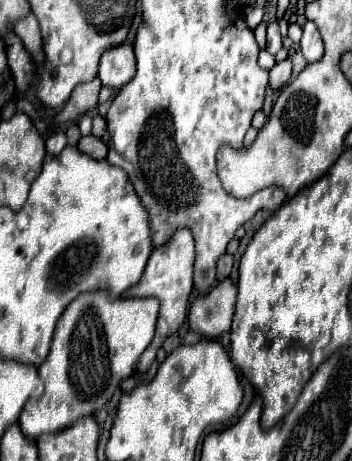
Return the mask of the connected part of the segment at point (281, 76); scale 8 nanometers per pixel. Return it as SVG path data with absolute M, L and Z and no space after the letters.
M287 58L287 60L283 60L283 62L277 62L277 64L271 68L269 84L271 84L275 90L279 90L279 88L283 88L283 86L287 84L289 76L291 76L291 60Z

